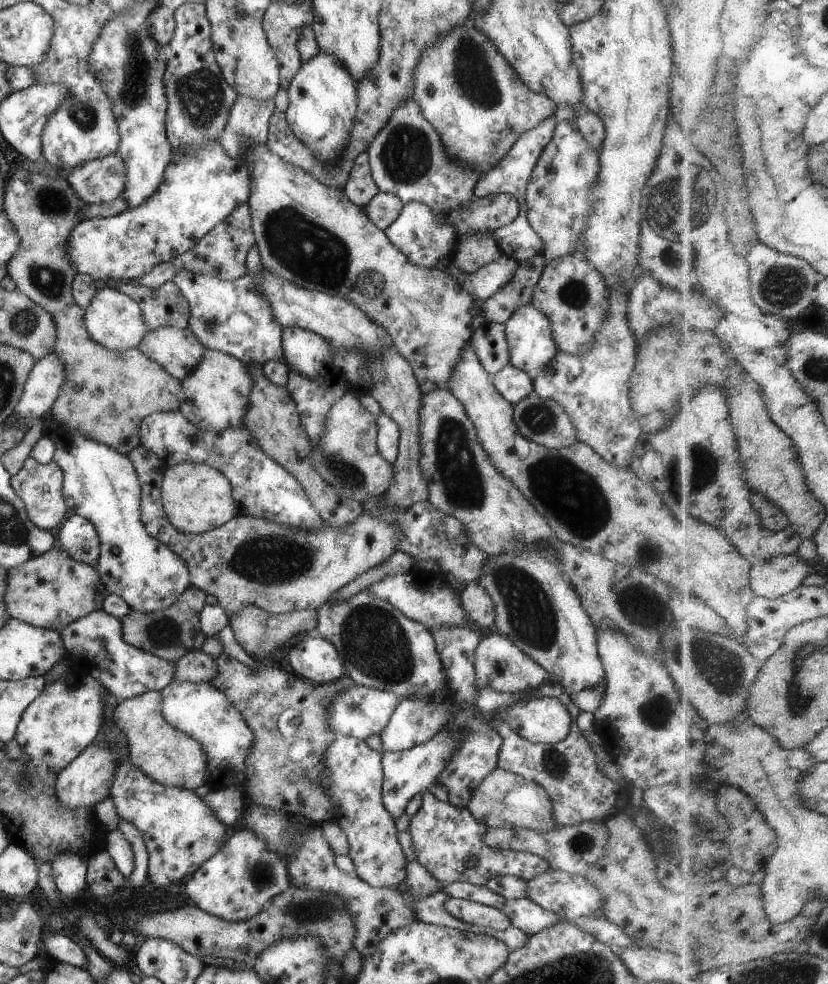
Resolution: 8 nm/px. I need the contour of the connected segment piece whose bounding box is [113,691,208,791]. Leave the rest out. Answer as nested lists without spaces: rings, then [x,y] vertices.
[[[148,691],[118,702],[114,707],[113,722],[123,730],[127,738],[128,760],[148,778],[169,789],[195,790],[208,780],[205,758],[201,746],[187,734],[167,726],[161,716],[159,691]]]

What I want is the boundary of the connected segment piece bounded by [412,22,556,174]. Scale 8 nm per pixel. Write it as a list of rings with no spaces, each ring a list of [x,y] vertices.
[[[469,22],[453,26],[443,38],[421,50],[413,70],[412,98],[423,118],[439,134],[447,154],[459,163],[479,168],[482,174],[503,159],[519,134],[549,118],[556,109],[556,103],[547,96],[529,90],[490,39]]]

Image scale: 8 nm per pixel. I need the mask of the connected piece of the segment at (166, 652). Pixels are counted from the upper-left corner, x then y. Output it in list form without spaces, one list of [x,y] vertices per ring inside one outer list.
[[[190,585],[168,608],[152,613],[130,611],[120,619],[120,637],[125,644],[152,653],[157,658],[177,661],[186,653],[200,649],[206,640],[198,620],[205,597],[201,590]]]

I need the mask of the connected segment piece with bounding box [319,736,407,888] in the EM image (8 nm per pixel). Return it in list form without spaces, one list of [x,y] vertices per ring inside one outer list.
[[[338,737],[323,752],[323,770],[319,774],[319,786],[335,806],[336,816],[332,821],[337,823],[347,838],[347,855],[355,866],[357,877],[369,886],[394,888],[406,879],[407,861],[397,842],[398,831],[395,829],[393,818],[382,806],[381,756],[381,752],[370,750],[364,740]]]

